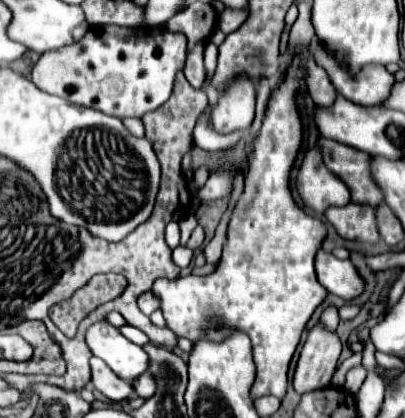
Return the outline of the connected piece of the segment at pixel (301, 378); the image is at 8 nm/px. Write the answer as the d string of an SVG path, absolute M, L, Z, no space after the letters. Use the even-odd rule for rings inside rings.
M314 324L308 330L308 338L298 358L294 374L294 390L304 394L308 390L330 386L336 362L340 356L340 340L334 330L328 330L324 324Z

